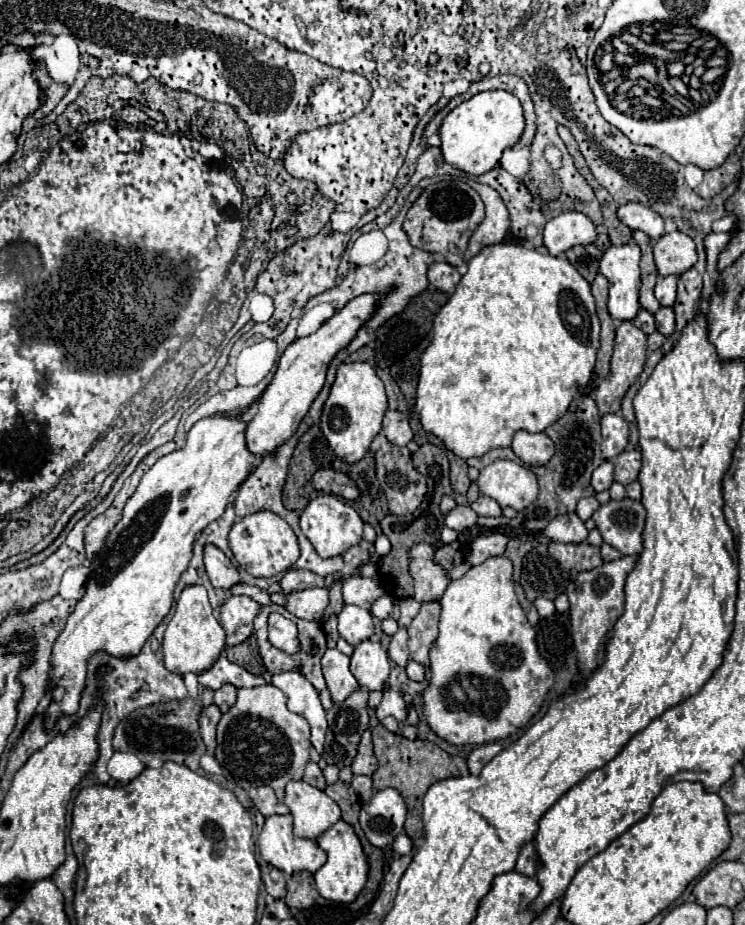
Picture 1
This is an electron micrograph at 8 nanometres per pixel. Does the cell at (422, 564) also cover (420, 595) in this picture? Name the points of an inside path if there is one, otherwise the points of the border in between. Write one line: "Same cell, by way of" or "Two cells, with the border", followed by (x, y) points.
Same cell, by way of (415, 569)

